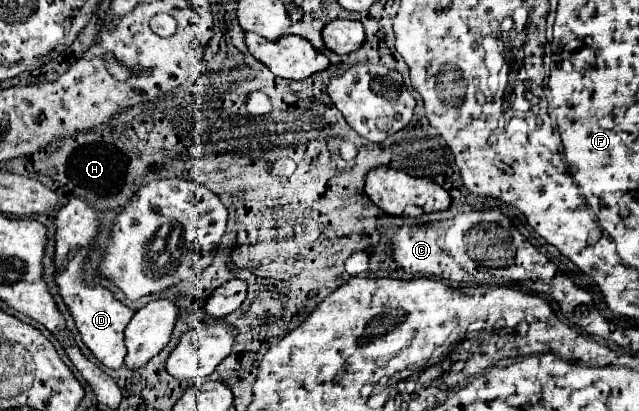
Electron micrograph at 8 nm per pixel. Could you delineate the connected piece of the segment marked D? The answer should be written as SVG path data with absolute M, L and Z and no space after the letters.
M72 197L58 213L56 213L56 259L54 265L58 269L56 283L60 287L60 295L70 307L70 313L76 321L76 327L82 335L84 345L96 355L100 363L110 369L118 369L124 365L126 347L124 347L124 327L132 319L134 311L120 303L114 293L102 285L84 281L84 263L90 257L90 241L100 233L102 221L94 207L86 199Z

